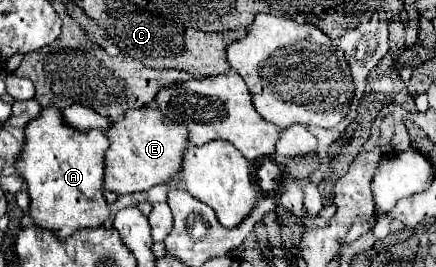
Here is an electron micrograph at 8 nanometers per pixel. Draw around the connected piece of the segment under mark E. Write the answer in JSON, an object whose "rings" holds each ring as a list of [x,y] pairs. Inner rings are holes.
{"rings":[[[155,108],[127,110],[123,120],[109,124],[105,130],[109,148],[105,152],[105,190],[115,194],[133,194],[151,190],[167,182],[181,168],[181,158],[187,148],[187,130],[167,120]]]}

